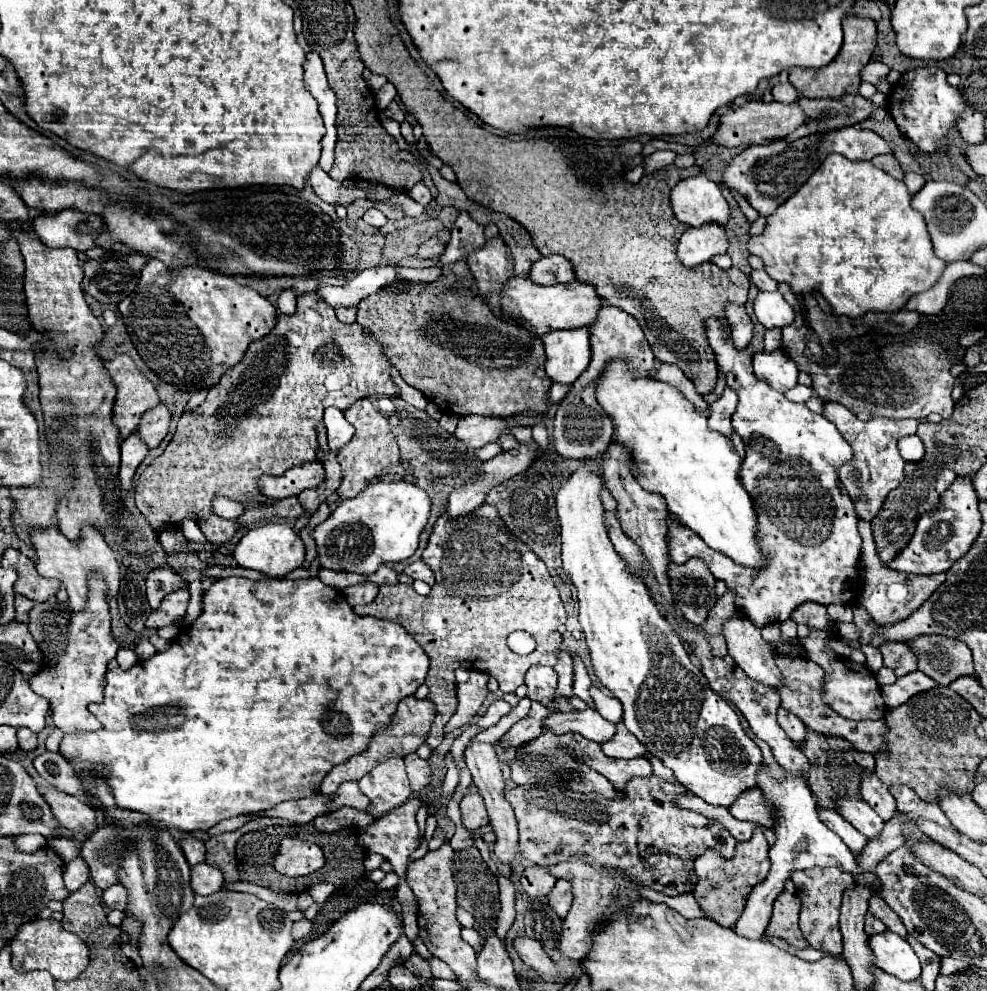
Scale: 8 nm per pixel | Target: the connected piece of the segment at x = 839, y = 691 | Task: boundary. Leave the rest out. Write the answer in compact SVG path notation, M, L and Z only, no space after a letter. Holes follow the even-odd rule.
M811 630L811 634L801 640L801 648L805 651L806 657L817 662L825 670L825 702L837 714L851 718L851 720L881 720L885 716L887 706L883 702L875 676L869 674L865 666L845 666L841 658L837 658L833 650L829 650L827 645L829 636L835 636L835 632L833 630L823 630L823 632ZM819 656L823 656L821 662L819 662Z

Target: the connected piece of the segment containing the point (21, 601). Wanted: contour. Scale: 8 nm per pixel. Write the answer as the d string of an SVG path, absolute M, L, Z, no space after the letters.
M17 594L17 598L15 598L15 610L17 610L15 620L17 620L17 622L27 622L27 618L29 618L29 610L31 610L33 606L35 606L33 600L29 600L29 598Z

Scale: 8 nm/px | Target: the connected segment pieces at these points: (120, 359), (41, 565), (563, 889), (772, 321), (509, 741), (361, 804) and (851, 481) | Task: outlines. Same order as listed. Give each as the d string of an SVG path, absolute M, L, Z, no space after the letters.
M119 354L113 360L105 360L103 366L117 388L113 420L119 426L121 438L129 438L137 430L143 412L159 404L157 390L127 354Z
M51 526L47 530L33 530L31 532L31 542L33 542L33 548L39 556L37 572L45 578L59 580L67 588L69 606L71 606L73 612L83 610L85 604L87 604L87 578L91 576L91 572L101 574L101 578L105 580L109 602L117 596L119 582L121 582L119 562L115 560L113 550L107 546L107 542L103 540L103 534L99 534L99 530L93 530L91 526L85 526L83 536L79 538L79 542L69 542L67 538L63 538L63 534L59 532L57 526Z
M559 880L551 894L547 896L549 906L557 912L561 920L565 920L565 914L571 910L571 884L565 880Z
M759 292L755 298L755 316L765 328L785 328L793 322L793 308L781 292Z
M531 702L531 710L525 718L521 718L511 730L501 738L501 746L521 746L543 732L543 718L557 712L555 708L543 706L541 702Z
M343 782L343 786L339 786L339 790L333 794L329 808L337 810L343 806L351 806L351 808L367 808L369 800L365 798L365 794L361 794L357 782Z
M827 402L825 404L825 412L823 416L827 420L831 420L837 430L841 432L841 436L851 444L853 448L853 460L849 464L845 464L839 470L839 478L843 482L843 486L847 488L853 504L855 504L855 512L861 520L871 520L875 518L875 514L879 512L879 506L883 504L885 496L897 488L903 482L903 470L905 470L905 460L901 458L899 450L897 450L897 440L901 436L907 434L915 434L919 420L915 418L903 418L903 420L891 420L891 418L871 418L867 422L855 418L855 414L851 414L851 410L835 404L835 402Z

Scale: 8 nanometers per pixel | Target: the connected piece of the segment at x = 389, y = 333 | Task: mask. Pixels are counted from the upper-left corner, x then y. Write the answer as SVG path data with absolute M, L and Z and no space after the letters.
M453 274L435 280L429 286L415 282L393 282L379 292L367 296L357 310L357 324L369 328L379 344L385 348L387 358L399 368L407 384L421 390L443 414L453 416L513 416L525 410L547 414L550 405L547 394L551 378L545 374L545 348L543 340L515 322L507 322L491 312L483 298L473 292L451 292L443 286L453 282Z

